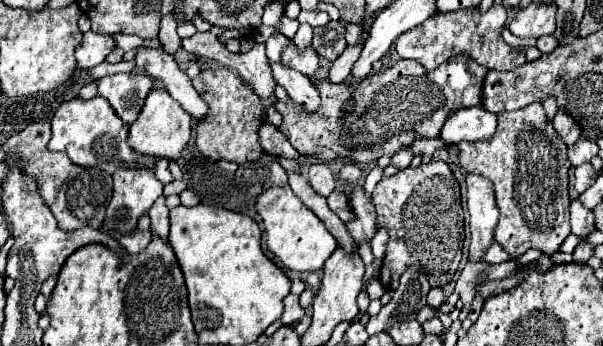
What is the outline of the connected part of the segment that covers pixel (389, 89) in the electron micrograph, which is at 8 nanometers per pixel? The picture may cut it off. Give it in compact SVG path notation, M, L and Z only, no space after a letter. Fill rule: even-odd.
M454 56L442 66L438 66L434 72L428 72L414 60L398 60L394 66L380 70L378 74L372 72L360 82L352 84L332 84L330 80L316 82L316 88L320 92L320 110L318 112L306 112L296 102L274 102L274 108L282 114L280 132L286 134L290 144L302 154L302 156L314 156L322 162L332 162L336 158L342 160L356 160L356 162L376 162L380 156L388 154L394 156L400 148L412 144L418 138L436 138L440 134L440 128L444 120L460 110L462 106L482 106L482 80L486 76L486 68L478 66L474 60L464 56ZM346 102L352 102L352 110L346 110Z

